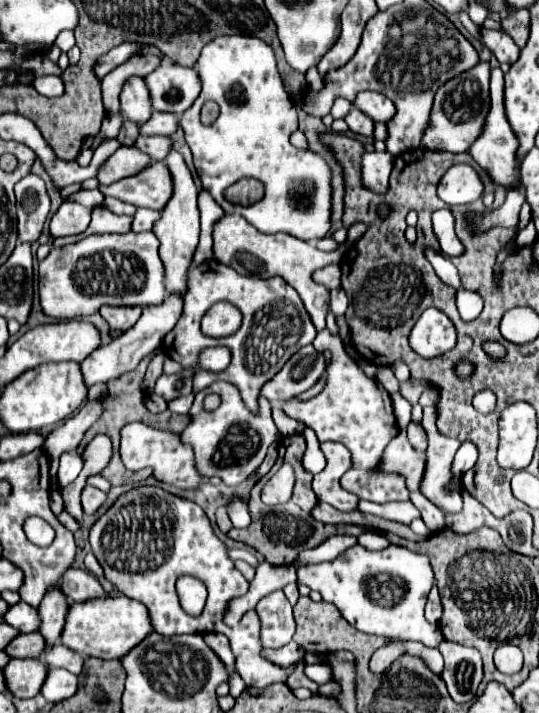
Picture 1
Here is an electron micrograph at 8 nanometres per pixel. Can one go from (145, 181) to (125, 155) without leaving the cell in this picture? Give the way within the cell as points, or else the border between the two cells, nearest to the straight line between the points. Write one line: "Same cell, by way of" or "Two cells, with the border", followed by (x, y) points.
Two cells, with the border (99, 185), (115, 184), (120, 180), (135, 176), (145, 171), (153, 161)

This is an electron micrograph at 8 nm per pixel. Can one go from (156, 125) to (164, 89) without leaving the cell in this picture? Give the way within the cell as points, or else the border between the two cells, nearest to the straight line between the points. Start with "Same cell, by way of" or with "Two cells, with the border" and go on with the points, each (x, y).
Two cells, with the border (153, 111), (171, 112), (176, 113), (180, 116)

